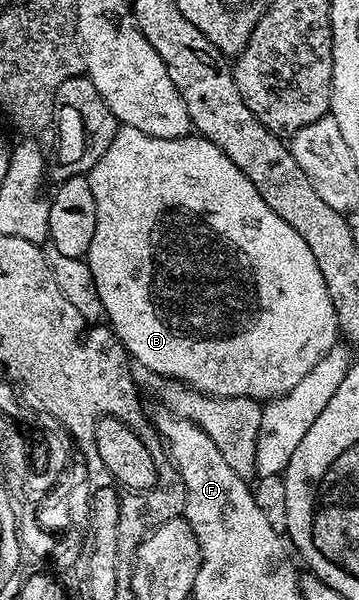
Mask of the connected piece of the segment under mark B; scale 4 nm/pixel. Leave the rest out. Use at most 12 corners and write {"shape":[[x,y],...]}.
{"shape":[[121,125],[87,260],[142,370],[283,396],[338,344],[206,137]]}

